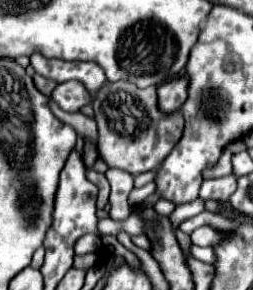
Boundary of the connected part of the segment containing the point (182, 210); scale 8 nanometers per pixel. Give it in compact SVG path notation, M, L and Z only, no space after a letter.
M197 198L195 202L189 202L189 204L183 204L183 206L175 208L175 210L169 214L169 220L171 220L173 230L177 230L177 226L179 226L183 220L187 220L187 218L191 218L191 216L197 216L197 214L203 212L203 210L205 210L205 208L203 208L203 200L201 200L201 198Z

